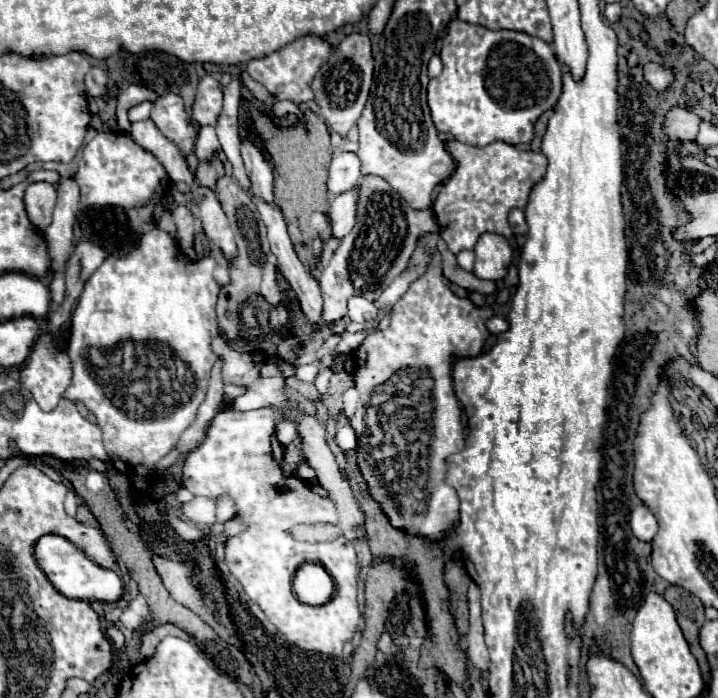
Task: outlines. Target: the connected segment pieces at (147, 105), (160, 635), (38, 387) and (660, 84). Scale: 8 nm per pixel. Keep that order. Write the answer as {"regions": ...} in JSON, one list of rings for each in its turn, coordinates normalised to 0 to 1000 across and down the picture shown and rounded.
{"regions":[[[[198,145],[198,148],[187,150],[187,153],[181,153],[181,159],[178,159],[178,170],[181,170],[181,173],[198,173],[198,170],[209,168],[212,150],[214,150],[212,145]]],[[[231,893],[231,895],[223,895],[223,898],[217,898],[217,901],[212,901],[212,904],[206,904],[206,907],[201,907],[201,910],[198,910],[195,941],[198,941],[198,944],[206,944],[206,941],[214,936],[214,930],[217,930],[220,918],[223,918],[223,915],[228,915],[231,910],[245,910],[245,913],[253,913],[253,915],[267,918],[267,913],[265,913],[262,907],[256,907],[256,904],[253,904],[253,901],[248,901],[245,895]]],[[[61,474],[53,483],[50,494],[45,497],[42,514],[33,520],[33,526],[28,532],[28,549],[45,563],[45,569],[53,574],[53,580],[61,589],[72,589],[81,580],[81,574],[86,572],[89,560],[97,554],[97,549],[100,549],[100,517],[95,511],[92,500],[78,497],[72,477]]],[[[905,87],[897,93],[897,116],[908,125],[908,130],[925,136],[928,128],[933,128],[939,119],[939,96]]]]}

